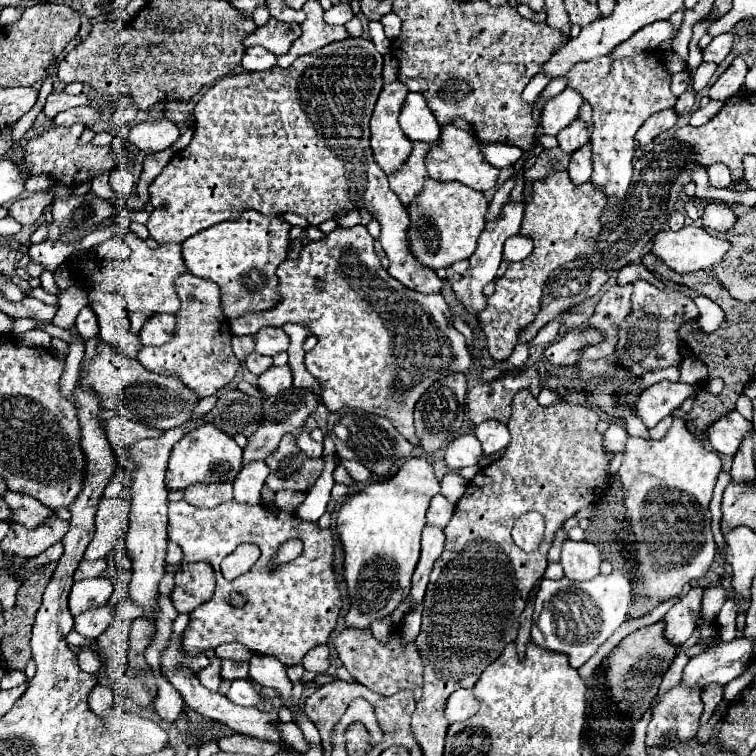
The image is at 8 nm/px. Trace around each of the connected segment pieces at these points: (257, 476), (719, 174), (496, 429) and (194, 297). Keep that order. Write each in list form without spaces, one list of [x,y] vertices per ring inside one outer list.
[[[261,461],[243,467],[233,483],[235,487],[235,501],[241,505],[259,505],[261,503],[261,489],[269,475],[269,467]]]
[[[723,163],[709,165],[707,173],[709,173],[709,181],[713,187],[729,187],[731,185],[731,171],[727,165],[723,165]]]
[[[489,419],[489,421],[483,421],[481,425],[477,425],[475,437],[481,441],[485,455],[503,451],[511,441],[507,425],[501,421],[495,421],[495,419]]]
[[[187,273],[185,277],[177,279],[177,295],[181,299],[181,309],[175,315],[175,335],[161,347],[141,345],[137,359],[145,369],[159,375],[175,375],[199,397],[207,397],[225,387],[241,365],[231,353],[231,329],[227,317],[221,313],[219,289],[213,285],[213,281]]]

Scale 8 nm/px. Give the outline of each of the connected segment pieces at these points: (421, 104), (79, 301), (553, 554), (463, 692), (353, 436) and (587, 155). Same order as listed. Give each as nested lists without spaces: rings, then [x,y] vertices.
[[[409,93],[399,115],[399,125],[411,141],[433,143],[439,137],[439,125],[421,93]]]
[[[73,285],[69,289],[59,291],[57,299],[59,299],[59,311],[51,323],[69,329],[69,325],[75,323],[75,315],[87,305],[87,289],[81,285]]]
[[[559,529],[555,541],[553,541],[553,547],[549,549],[549,563],[557,563],[559,561],[559,551],[561,551],[561,545],[565,541],[565,535],[563,535],[563,529]]]
[[[457,689],[445,703],[445,719],[449,723],[465,721],[477,711],[477,699],[473,697],[471,689]]]
[[[341,409],[341,411],[331,413],[327,419],[327,433],[333,439],[337,447],[337,455],[341,459],[359,461],[381,479],[389,479],[395,465],[399,465],[401,461],[413,455],[413,445],[397,431],[391,419],[365,413],[359,409]]]
[[[585,143],[581,149],[571,153],[569,161],[569,173],[573,183],[585,183],[591,179],[591,143]]]

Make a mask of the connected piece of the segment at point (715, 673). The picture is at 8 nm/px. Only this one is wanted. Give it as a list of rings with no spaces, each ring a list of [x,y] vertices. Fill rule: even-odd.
[[[739,637],[729,643],[721,643],[709,653],[691,657],[683,671],[681,685],[703,689],[713,681],[719,685],[729,683],[751,665],[751,645],[753,641],[747,637]]]

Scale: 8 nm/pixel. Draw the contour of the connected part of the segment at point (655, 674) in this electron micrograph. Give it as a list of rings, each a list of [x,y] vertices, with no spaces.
[[[657,621],[649,627],[637,629],[629,633],[605,659],[605,671],[607,671],[607,683],[613,695],[613,701],[619,705],[623,713],[627,713],[631,719],[641,719],[641,715],[647,711],[653,695],[657,693],[661,679],[665,671],[671,667],[677,645],[673,645],[665,635],[665,621]]]

